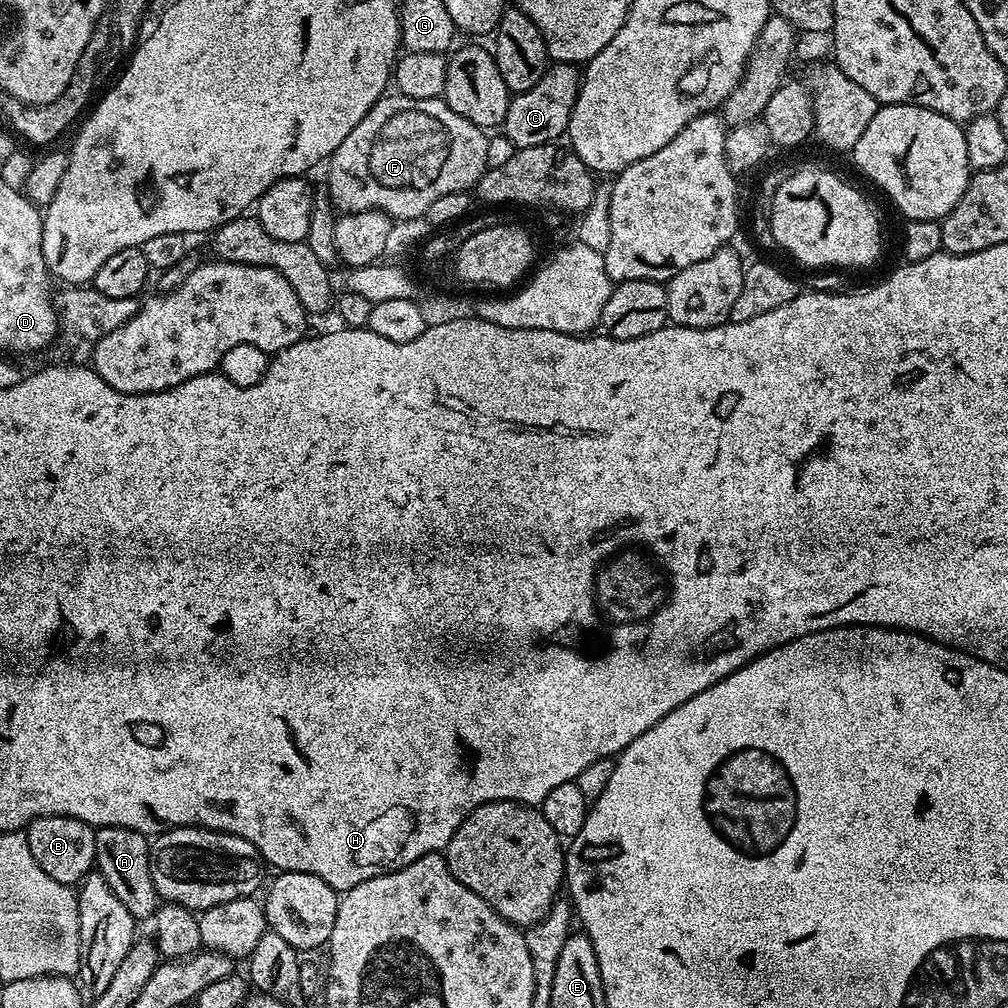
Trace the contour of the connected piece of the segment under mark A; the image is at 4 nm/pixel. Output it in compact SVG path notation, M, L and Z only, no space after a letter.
M122 826L96 829L96 863L102 878L118 894L118 902L130 910L137 922L151 921L156 915L158 897L154 878L152 877L152 850L149 837L138 830L130 830Z

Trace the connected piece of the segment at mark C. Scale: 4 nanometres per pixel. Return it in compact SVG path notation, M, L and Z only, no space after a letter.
M557 63L549 67L548 73L541 78L538 86L530 86L530 90L515 93L509 99L502 125L503 136L510 138L516 149L559 141L567 133L581 79L581 73L571 64Z

